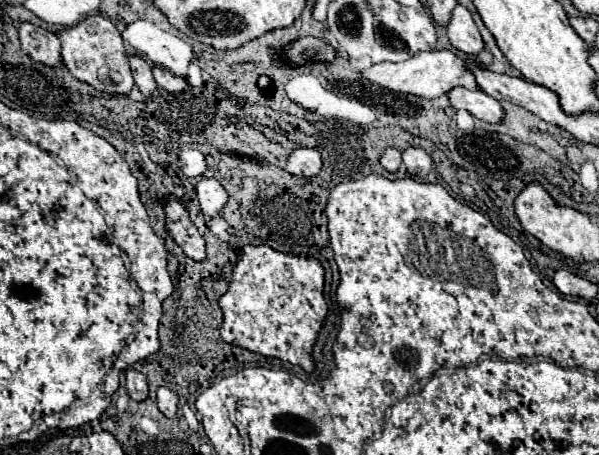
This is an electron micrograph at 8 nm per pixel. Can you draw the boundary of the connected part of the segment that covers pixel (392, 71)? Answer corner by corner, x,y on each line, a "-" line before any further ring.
443,49
443,51
415,53
413,57
401,61
401,63
377,63
377,65
371,65
369,69
361,71
361,75
379,87
431,99
431,97
441,97
441,95
449,93
457,85
467,87
467,89
477,89
475,77
471,77
471,73
467,73
467,67
479,67
479,65
473,61
471,63
463,61
455,53

